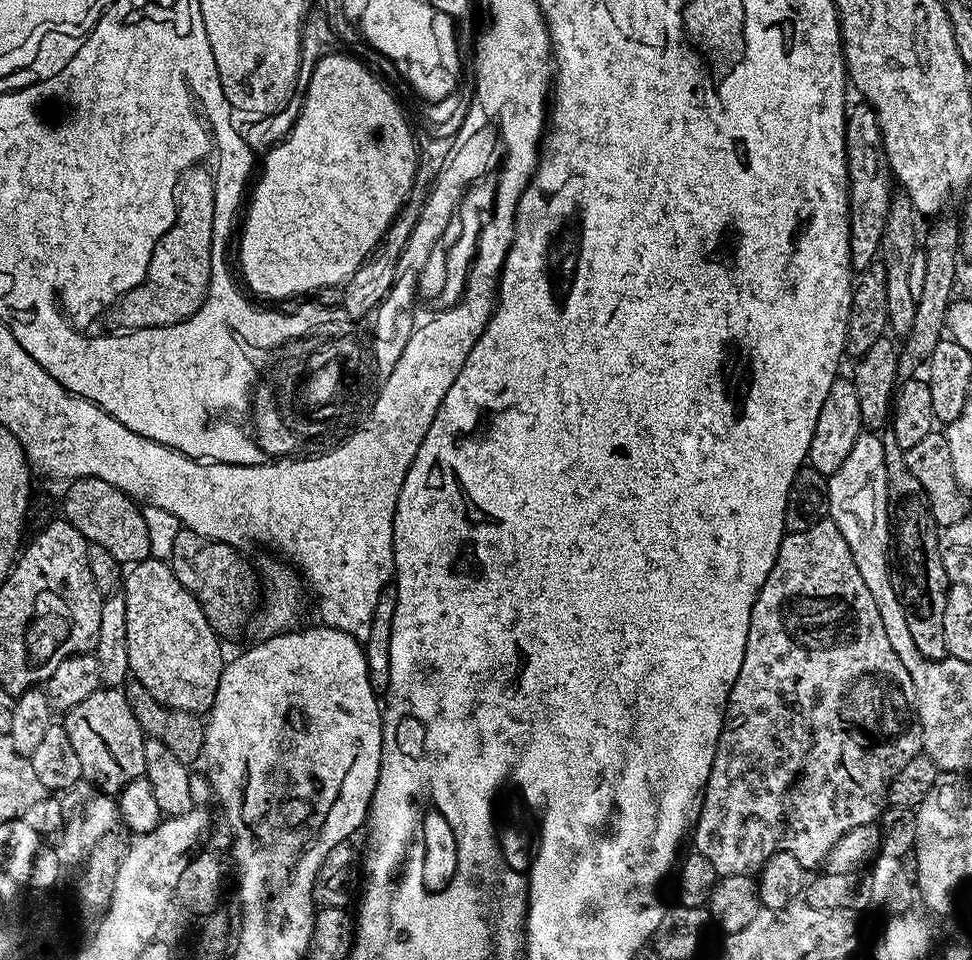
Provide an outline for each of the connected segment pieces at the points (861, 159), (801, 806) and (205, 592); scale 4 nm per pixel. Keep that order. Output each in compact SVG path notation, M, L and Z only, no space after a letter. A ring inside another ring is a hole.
M859 102L860 104L853 103L846 113L846 138L848 139L848 225L850 226L850 258L852 259L853 269L857 273L866 270L866 266L870 266L877 259L880 251L880 243L882 242L882 234L886 230L886 218L890 210L890 202L894 195L894 177L891 168L888 166L888 160L884 156L884 139L882 138L882 130L878 122L878 114L866 102Z
M825 518L810 526L810 530L787 533L778 546L774 566L770 566L770 574L766 574L766 582L762 582L762 590L758 590L758 598L750 614L750 634L746 634L742 670L738 670L738 678L734 678L734 686L728 695L728 710L714 754L714 766L710 770L696 819L695 851L714 865L717 877L752 876L759 873L764 863L779 852L794 854L805 870L819 869L846 830L877 823L886 804L888 784L896 777L898 770L910 762L910 758L921 755L923 747L914 682L906 666L898 662L898 654L894 654L890 641L886 639L886 629L882 627L882 614L878 614L874 594L870 594L866 582L862 582L862 574L858 574L858 566L854 566L854 554L850 554L850 546L846 546L846 538L842 538L842 530L838 530L831 518Z
M181 527L169 556L170 567L178 582L182 582L182 586L186 586L186 590L190 590L192 597L200 603L202 614L206 614L210 626L220 638L243 630L262 592L257 569L255 572L236 552L239 551L233 545L217 540L207 541L203 536L194 534L194 530Z

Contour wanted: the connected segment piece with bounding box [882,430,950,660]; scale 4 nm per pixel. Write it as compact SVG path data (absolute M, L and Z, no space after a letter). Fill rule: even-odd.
M891 430L882 436L888 479L888 569L892 575L894 594L906 614L906 630L914 638L918 654L927 660L943 660L948 656L946 638L942 635L942 614L946 610L946 598L950 581L946 566L942 566L940 532L936 519L922 490L922 482L910 474L904 457L905 449L898 446Z

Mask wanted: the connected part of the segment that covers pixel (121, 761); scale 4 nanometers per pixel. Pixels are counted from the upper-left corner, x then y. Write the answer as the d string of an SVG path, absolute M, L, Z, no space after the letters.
M101 686L90 698L78 702L69 712L63 713L62 723L70 738L74 750L78 753L78 762L82 762L82 777L98 790L109 794L118 794L130 782L141 779L145 775L145 741L142 726L138 726L138 718L134 718L134 710L130 710L130 702L126 702L126 694L120 688Z

